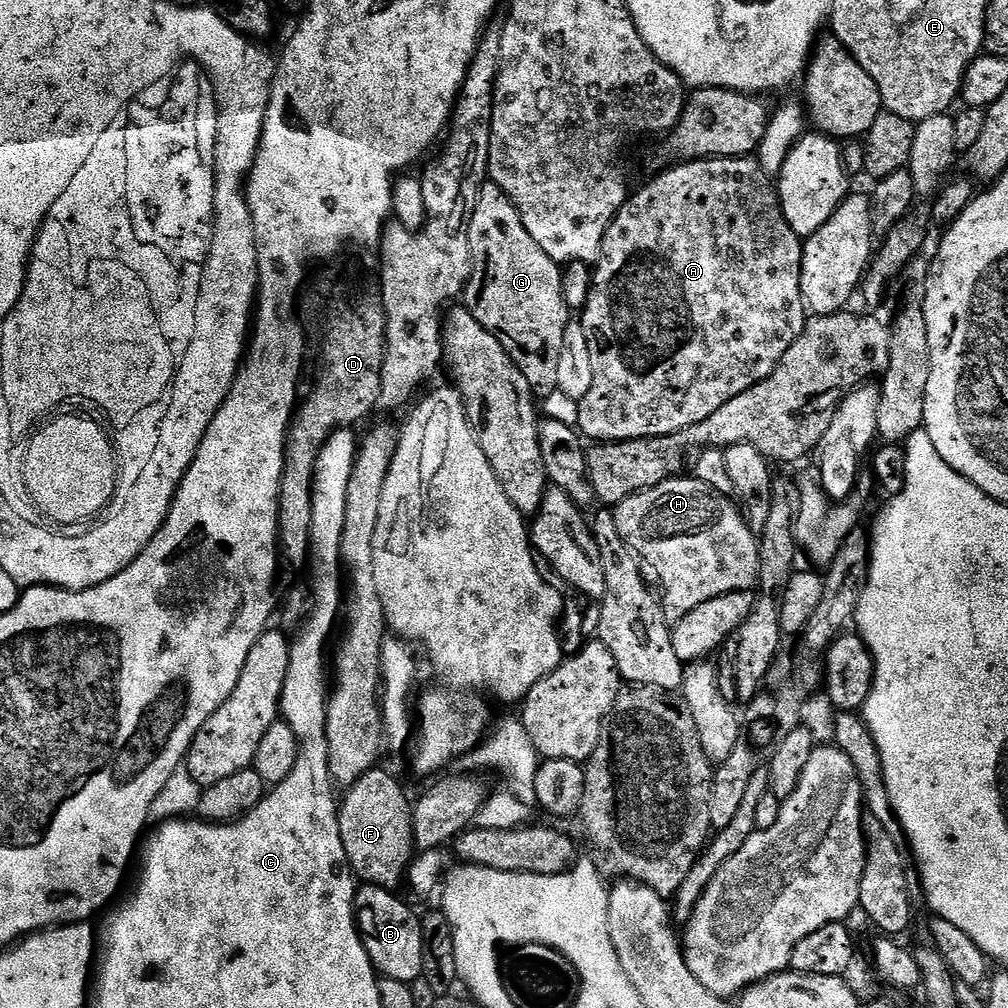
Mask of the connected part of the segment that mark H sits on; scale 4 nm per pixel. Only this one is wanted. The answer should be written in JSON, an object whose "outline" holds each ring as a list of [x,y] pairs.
{"outline":[[[684,479],[664,480],[614,508],[618,534],[647,567],[649,564],[656,571],[664,591],[664,619],[669,625],[686,618],[690,610],[710,602],[710,598],[751,589],[760,575],[760,546],[741,509],[712,485]]]}

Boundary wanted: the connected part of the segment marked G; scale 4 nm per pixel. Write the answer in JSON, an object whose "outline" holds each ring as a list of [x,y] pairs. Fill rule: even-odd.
{"outline":[[[491,182],[484,185],[478,198],[478,206],[472,215],[472,231],[478,237],[479,253],[475,261],[472,278],[466,289],[466,307],[502,342],[506,354],[522,370],[522,378],[530,382],[533,397],[548,396],[558,389],[558,358],[562,358],[562,346],[566,338],[566,330],[570,323],[570,309],[564,297],[564,272],[561,265],[555,264],[534,242],[530,230],[522,222],[514,202],[497,184]]]}

